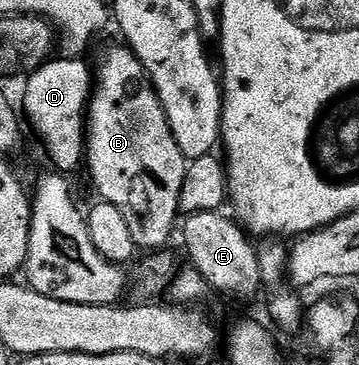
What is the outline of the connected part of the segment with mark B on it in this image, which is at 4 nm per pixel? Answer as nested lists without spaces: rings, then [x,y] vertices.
[[[119,43],[115,49],[108,50],[98,69],[96,65],[96,84],[89,97],[84,128],[84,161],[87,166],[90,164],[90,173],[94,176],[95,187],[98,188],[97,196],[120,207],[124,219],[128,219],[128,231],[132,231],[132,239],[139,250],[161,250],[165,246],[162,244],[176,233],[176,222],[180,217],[180,191],[188,162],[180,147],[176,147],[176,139],[168,127],[164,107],[156,95],[148,71],[140,63],[138,56],[125,44]]]

